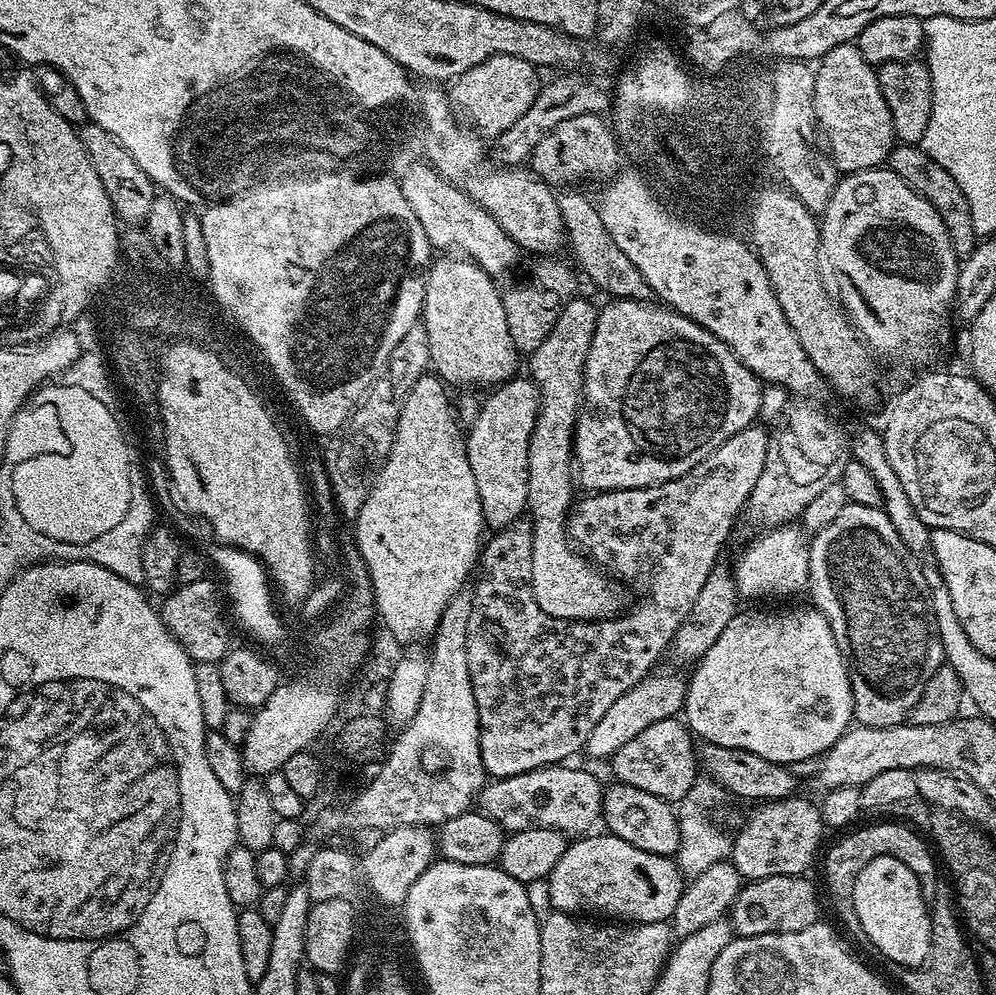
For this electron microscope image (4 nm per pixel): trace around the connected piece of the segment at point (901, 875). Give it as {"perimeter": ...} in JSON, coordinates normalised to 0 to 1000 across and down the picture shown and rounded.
{"perimeter":[[[892,859],[874,863],[864,875],[857,887],[857,914],[864,928],[866,944],[871,944],[890,964],[896,969],[905,969],[908,975],[924,972],[934,959],[934,939],[936,938],[936,923],[934,909],[928,906],[930,896],[924,892],[918,876],[904,866],[902,862]]]}

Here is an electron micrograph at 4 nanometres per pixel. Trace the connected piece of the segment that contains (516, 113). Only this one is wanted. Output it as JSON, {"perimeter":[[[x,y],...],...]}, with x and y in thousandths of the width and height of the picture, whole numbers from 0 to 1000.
{"perimeter":[[[493,56],[453,81],[454,108],[479,134],[501,139],[505,133],[512,131],[512,127],[516,127],[516,123],[520,123],[520,119],[524,119],[524,115],[528,115],[528,111],[532,111],[532,103],[536,103],[544,87],[541,75],[543,73],[537,64],[519,56]]]}

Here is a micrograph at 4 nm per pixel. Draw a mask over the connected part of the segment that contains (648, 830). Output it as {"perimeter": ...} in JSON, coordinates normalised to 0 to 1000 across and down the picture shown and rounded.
{"perimeter":[[[621,786],[609,789],[606,792],[604,824],[605,827],[610,827],[609,835],[613,839],[633,846],[633,850],[641,850],[641,854],[678,861],[683,852],[683,825],[680,813],[672,805],[657,798],[649,798],[649,794],[641,794],[637,790]]]}

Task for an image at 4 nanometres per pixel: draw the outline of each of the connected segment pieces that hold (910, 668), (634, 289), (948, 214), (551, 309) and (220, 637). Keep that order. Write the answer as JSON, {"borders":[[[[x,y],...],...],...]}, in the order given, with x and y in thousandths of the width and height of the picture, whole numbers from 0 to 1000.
{"borders":[[[[851,506],[837,525],[814,540],[811,548],[811,589],[814,606],[833,625],[837,641],[851,664],[851,680],[855,686],[855,718],[860,729],[885,732],[907,728],[926,702],[930,685],[948,666],[946,645],[932,606],[930,581],[926,581],[924,565],[902,541],[902,533],[894,526],[887,510],[874,511]]],[[[580,191],[563,192],[558,199],[560,211],[564,213],[568,245],[571,250],[574,248],[573,260],[577,268],[583,274],[586,272],[604,292],[611,293],[609,295],[611,298],[620,302],[654,303],[657,294],[649,279],[641,275],[641,267],[637,267],[637,263],[633,263],[633,259],[624,255],[624,250],[617,245],[616,239],[612,239],[597,204],[578,192]]],[[[901,144],[891,159],[890,168],[905,177],[919,193],[930,199],[930,203],[934,203],[934,207],[938,207],[938,211],[942,211],[942,219],[946,219],[950,235],[954,235],[954,247],[958,247],[960,258],[973,257],[982,244],[978,223],[974,219],[974,203],[970,203],[970,195],[966,195],[954,174],[946,171],[946,167],[942,167],[942,163],[938,163],[924,145]]],[[[542,255],[530,269],[530,281],[518,285],[515,289],[506,289],[506,311],[508,312],[508,329],[512,331],[512,340],[516,344],[519,355],[532,356],[556,332],[556,324],[560,324],[560,316],[564,316],[567,306],[579,296],[578,277],[573,264],[565,265],[557,256]]],[[[206,581],[190,587],[181,587],[164,600],[165,608],[160,608],[159,611],[170,637],[185,650],[189,660],[197,667],[218,666],[231,654],[229,631],[225,628],[227,607],[219,591],[217,596],[217,591],[211,583]]]]}

